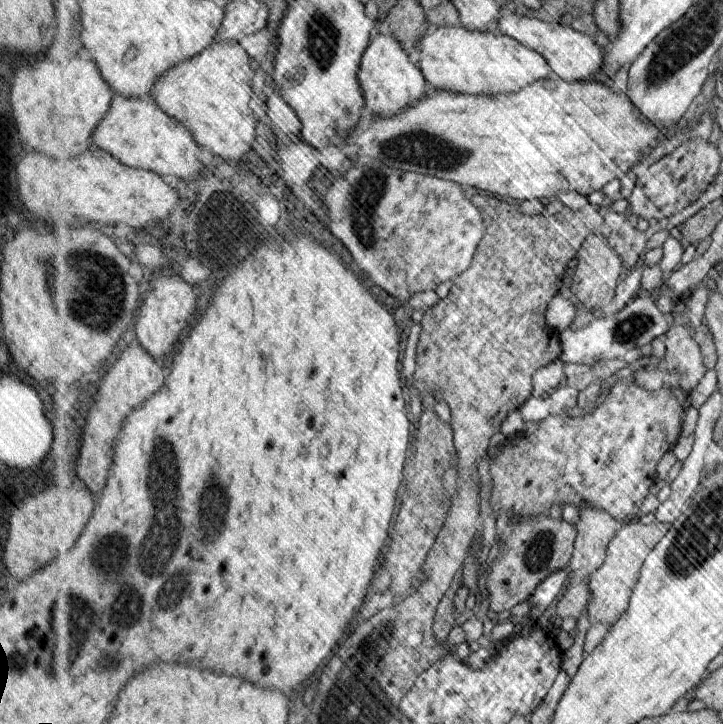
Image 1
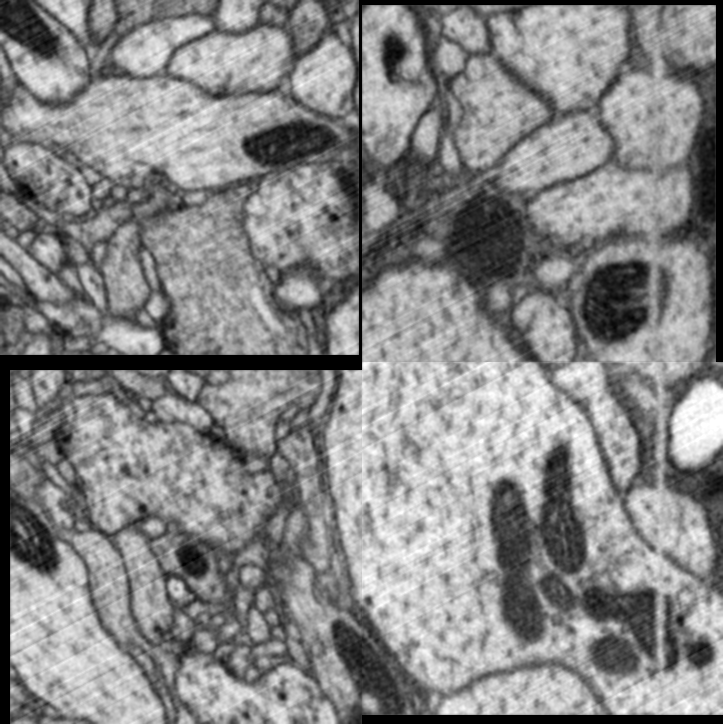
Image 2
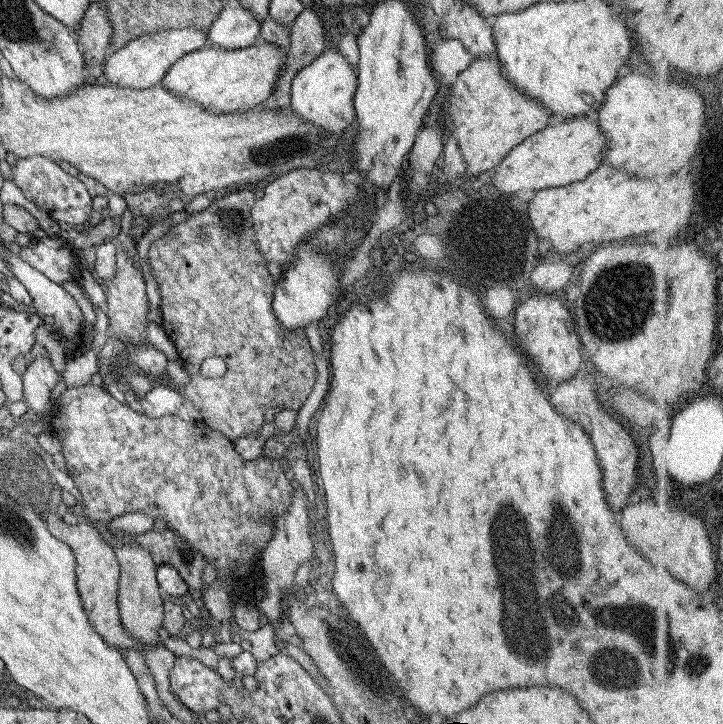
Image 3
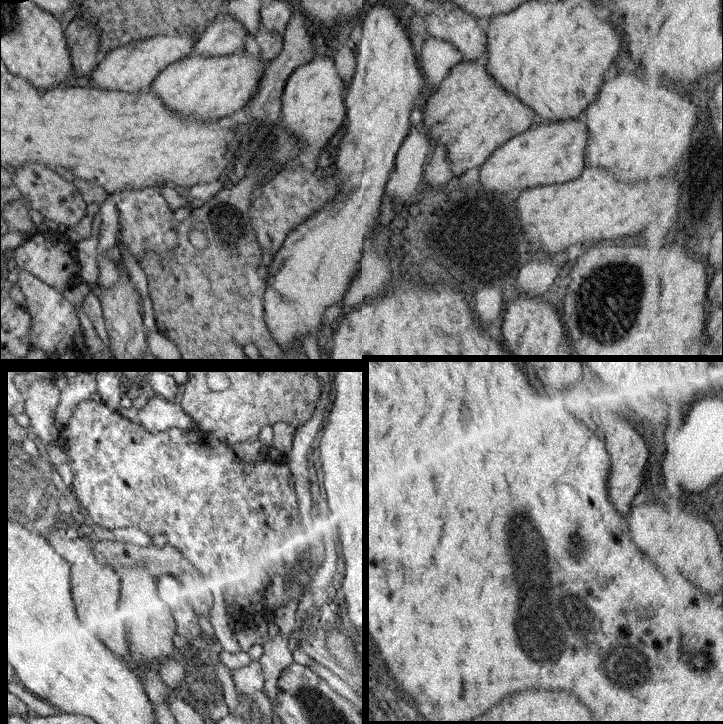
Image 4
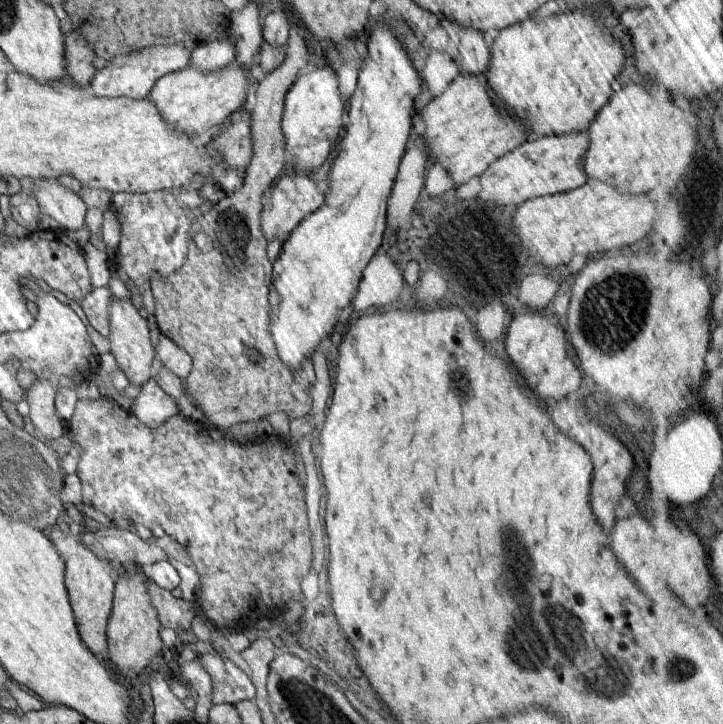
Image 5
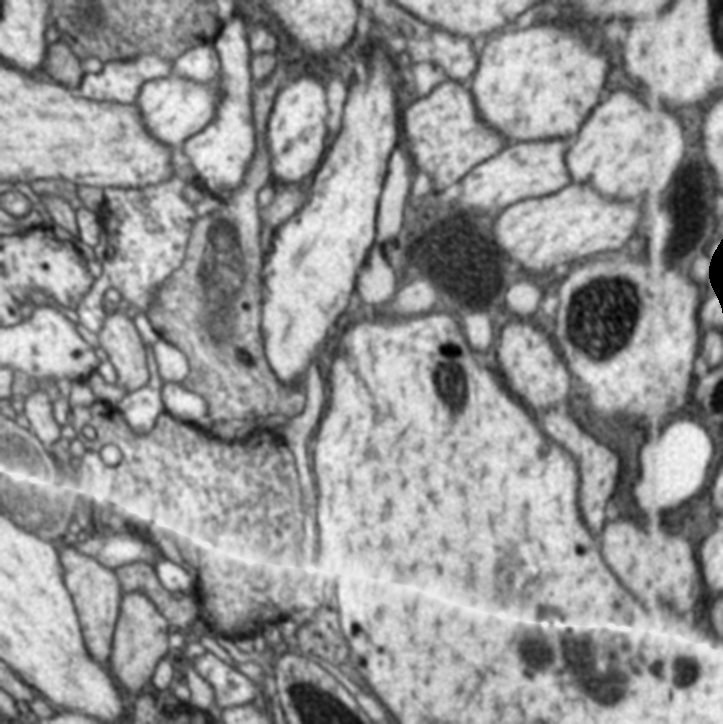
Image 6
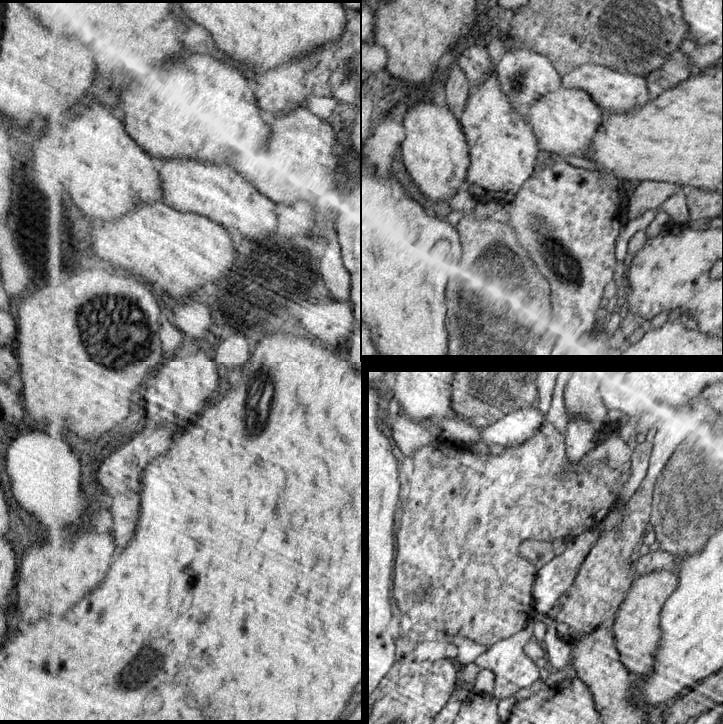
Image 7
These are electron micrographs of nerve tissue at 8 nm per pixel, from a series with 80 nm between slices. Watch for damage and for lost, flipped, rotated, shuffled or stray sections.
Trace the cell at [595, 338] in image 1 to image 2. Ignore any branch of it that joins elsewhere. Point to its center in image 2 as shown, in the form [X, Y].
[81, 319]

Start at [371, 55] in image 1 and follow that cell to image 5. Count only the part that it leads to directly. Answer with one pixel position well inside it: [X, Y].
[312, 117]

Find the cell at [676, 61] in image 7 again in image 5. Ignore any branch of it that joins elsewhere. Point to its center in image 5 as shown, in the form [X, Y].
[79, 54]

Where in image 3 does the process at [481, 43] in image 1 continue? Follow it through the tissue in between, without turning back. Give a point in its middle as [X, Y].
[222, 81]

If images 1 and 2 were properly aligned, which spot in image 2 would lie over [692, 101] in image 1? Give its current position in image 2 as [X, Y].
[27, 94]

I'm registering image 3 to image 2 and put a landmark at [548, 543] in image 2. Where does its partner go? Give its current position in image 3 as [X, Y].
[549, 553]

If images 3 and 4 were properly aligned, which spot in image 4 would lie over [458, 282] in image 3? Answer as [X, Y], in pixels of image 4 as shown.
[451, 276]

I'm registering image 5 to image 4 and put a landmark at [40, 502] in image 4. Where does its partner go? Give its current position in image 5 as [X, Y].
[39, 491]

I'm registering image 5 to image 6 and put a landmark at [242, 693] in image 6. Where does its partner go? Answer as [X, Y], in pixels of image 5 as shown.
[235, 691]

